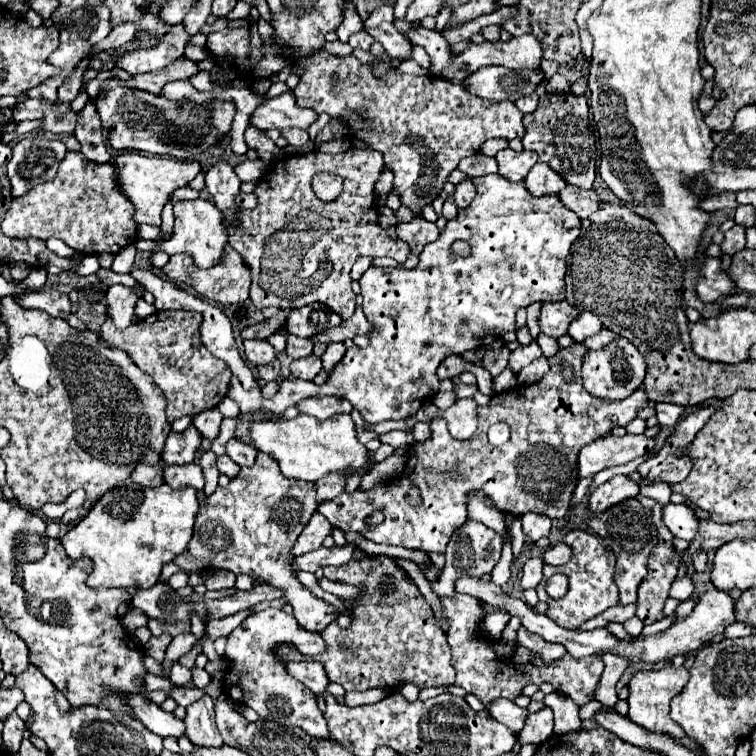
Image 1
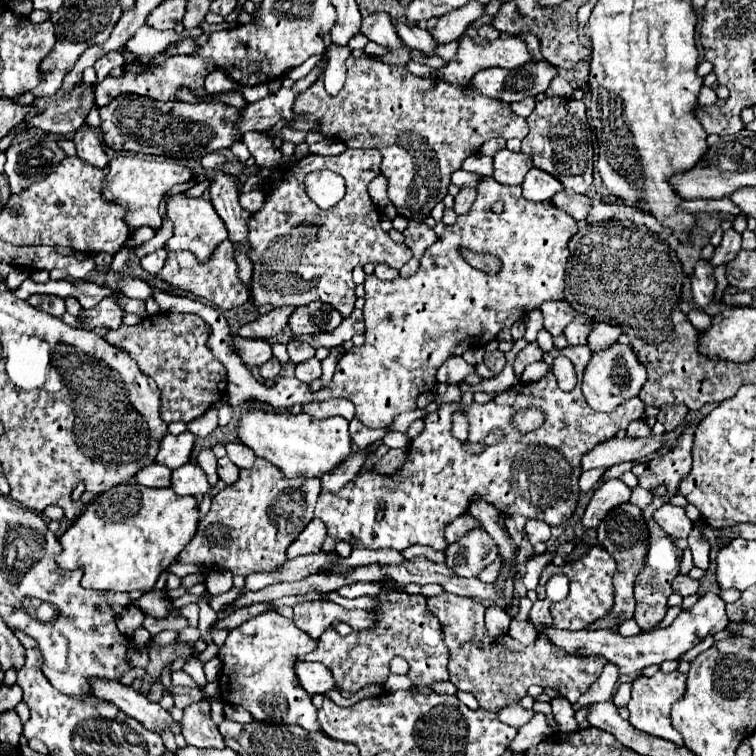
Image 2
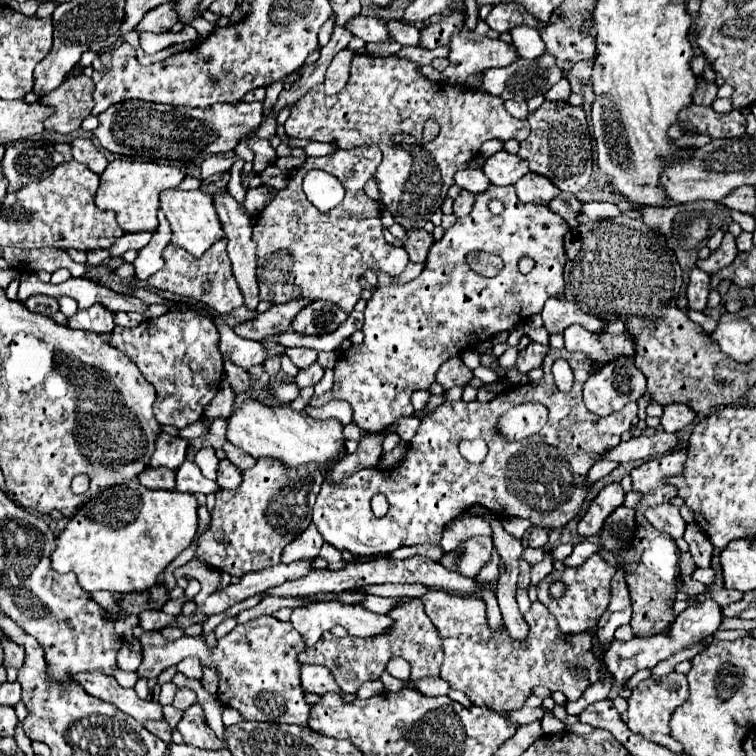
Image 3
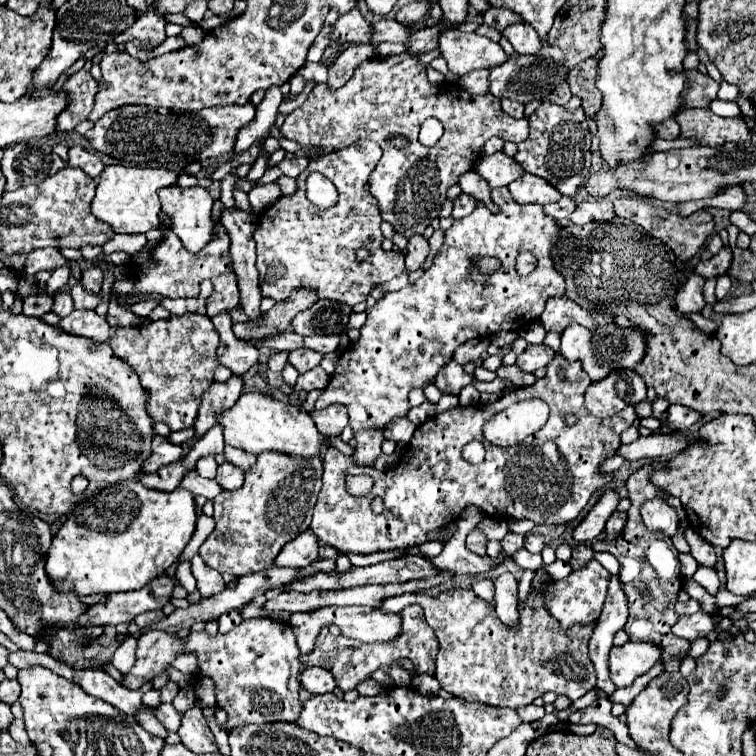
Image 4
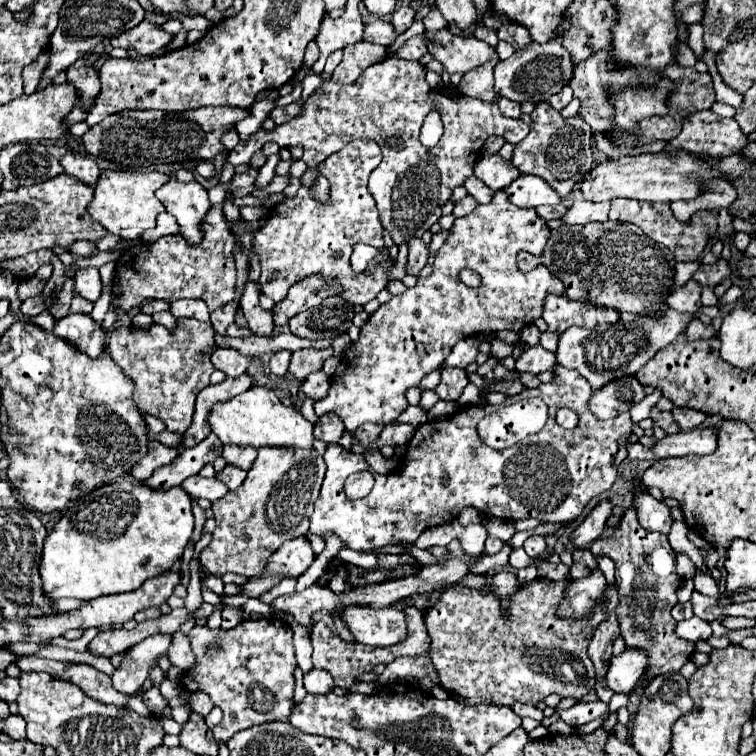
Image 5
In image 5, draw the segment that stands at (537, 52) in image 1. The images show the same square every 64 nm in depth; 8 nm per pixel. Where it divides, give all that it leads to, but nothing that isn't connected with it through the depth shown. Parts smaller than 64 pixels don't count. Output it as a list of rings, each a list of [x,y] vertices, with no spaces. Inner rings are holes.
[[[448,28],[426,32],[426,36],[430,36],[428,52],[440,60],[450,74],[466,74],[488,62],[492,56],[498,56],[494,46],[478,40],[476,36],[452,34]]]

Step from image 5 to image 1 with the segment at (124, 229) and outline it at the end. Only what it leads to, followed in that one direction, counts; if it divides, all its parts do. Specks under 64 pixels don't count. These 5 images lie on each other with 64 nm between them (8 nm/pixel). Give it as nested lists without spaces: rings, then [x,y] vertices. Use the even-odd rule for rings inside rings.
[[[124,152],[116,158],[120,188],[126,196],[136,204],[136,222],[138,224],[154,224],[160,226],[160,214],[164,204],[170,200],[172,192],[180,186],[186,186],[196,174],[202,172],[198,162],[190,160],[174,160],[174,158],[158,158],[158,156],[142,156],[138,152]]]

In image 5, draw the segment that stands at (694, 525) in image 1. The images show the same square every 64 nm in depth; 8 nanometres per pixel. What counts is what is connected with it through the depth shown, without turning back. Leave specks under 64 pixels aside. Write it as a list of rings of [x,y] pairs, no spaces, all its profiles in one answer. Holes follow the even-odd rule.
[[[640,494],[636,498],[636,512],[638,512],[638,520],[644,526],[644,530],[648,532],[662,532],[668,534],[672,528],[672,514],[670,508],[656,500],[650,494]]]

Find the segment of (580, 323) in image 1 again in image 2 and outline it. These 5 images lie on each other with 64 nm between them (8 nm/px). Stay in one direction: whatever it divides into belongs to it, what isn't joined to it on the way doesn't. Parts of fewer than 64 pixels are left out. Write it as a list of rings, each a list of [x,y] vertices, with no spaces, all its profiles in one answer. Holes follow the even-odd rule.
[[[590,320],[590,322],[586,322],[586,324],[576,324],[576,322],[572,322],[572,324],[568,324],[568,328],[564,330],[564,336],[568,338],[568,344],[586,344],[586,340],[588,340],[588,334],[592,332],[592,328],[596,326],[596,322],[594,320]]]

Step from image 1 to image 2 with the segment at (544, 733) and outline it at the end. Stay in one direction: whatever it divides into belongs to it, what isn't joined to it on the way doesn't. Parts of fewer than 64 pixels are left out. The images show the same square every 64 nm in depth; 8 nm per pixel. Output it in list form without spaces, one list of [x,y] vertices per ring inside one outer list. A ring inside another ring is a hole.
[[[536,712],[536,714],[530,718],[530,722],[526,722],[526,724],[518,730],[518,734],[516,734],[516,738],[514,738],[510,750],[512,750],[512,752],[524,752],[524,750],[528,750],[528,748],[540,744],[542,740],[546,740],[550,734],[552,734],[552,726],[548,724],[546,714]]]

